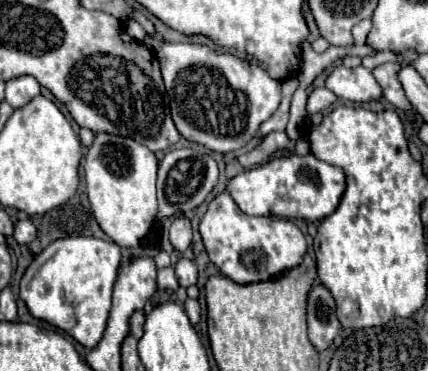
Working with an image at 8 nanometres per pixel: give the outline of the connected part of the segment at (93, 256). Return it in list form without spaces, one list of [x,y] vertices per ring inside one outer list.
[[[96,237],[58,239],[28,265],[20,279],[20,299],[26,301],[36,319],[52,323],[72,335],[86,349],[94,349],[106,329],[120,261],[122,251],[114,241]]]

